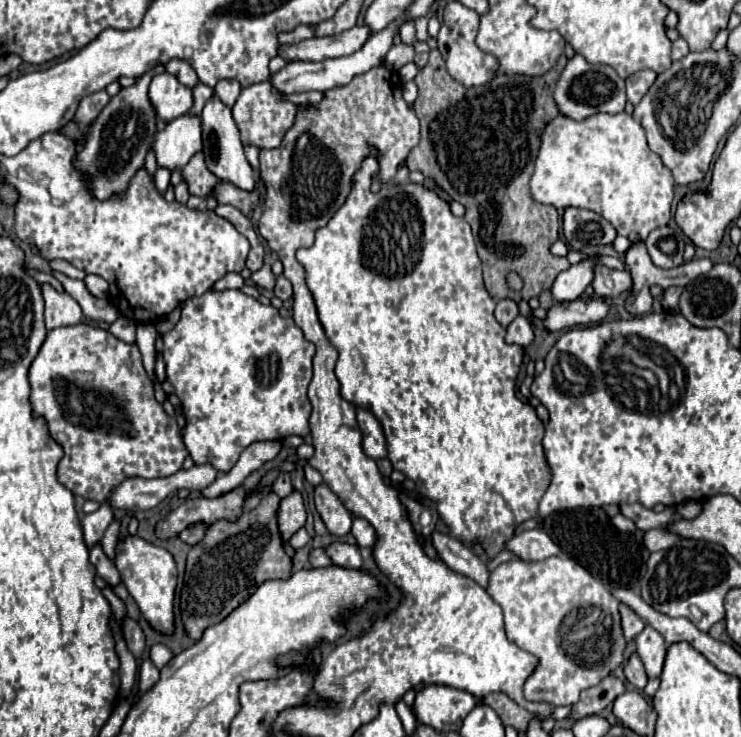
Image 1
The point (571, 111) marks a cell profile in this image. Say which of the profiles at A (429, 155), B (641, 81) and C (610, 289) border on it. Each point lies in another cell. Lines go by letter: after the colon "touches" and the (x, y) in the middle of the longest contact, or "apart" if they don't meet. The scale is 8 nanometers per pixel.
A: touches (554, 88)
B: touches (625, 91)
C: apart

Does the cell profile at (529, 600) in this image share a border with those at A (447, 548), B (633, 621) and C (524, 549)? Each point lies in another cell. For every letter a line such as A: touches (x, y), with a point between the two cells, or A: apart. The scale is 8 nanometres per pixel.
A: touches (488, 579)
B: touches (621, 623)
C: touches (539, 560)

